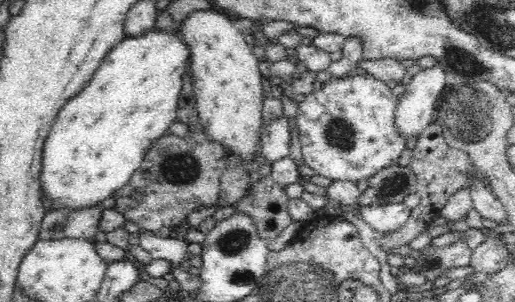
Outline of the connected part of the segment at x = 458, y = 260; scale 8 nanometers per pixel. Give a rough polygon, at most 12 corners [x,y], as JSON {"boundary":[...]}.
{"boundary":[[461,240],[428,245],[413,272],[434,282],[449,269],[469,266],[473,250]]}

